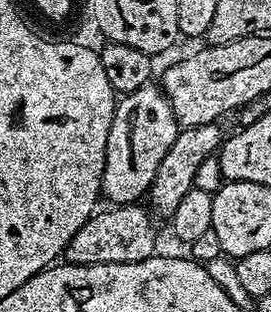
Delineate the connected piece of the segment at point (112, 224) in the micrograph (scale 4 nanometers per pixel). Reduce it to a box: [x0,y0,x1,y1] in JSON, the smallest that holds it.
[63,205,157,266]

